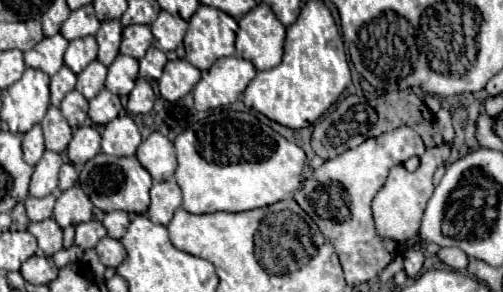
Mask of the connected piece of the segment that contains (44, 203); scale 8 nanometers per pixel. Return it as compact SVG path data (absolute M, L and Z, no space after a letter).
M48 194L44 198L32 198L32 196L28 196L24 200L26 214L28 214L30 222L42 222L42 220L52 218L54 204L56 204L56 196L54 194Z

